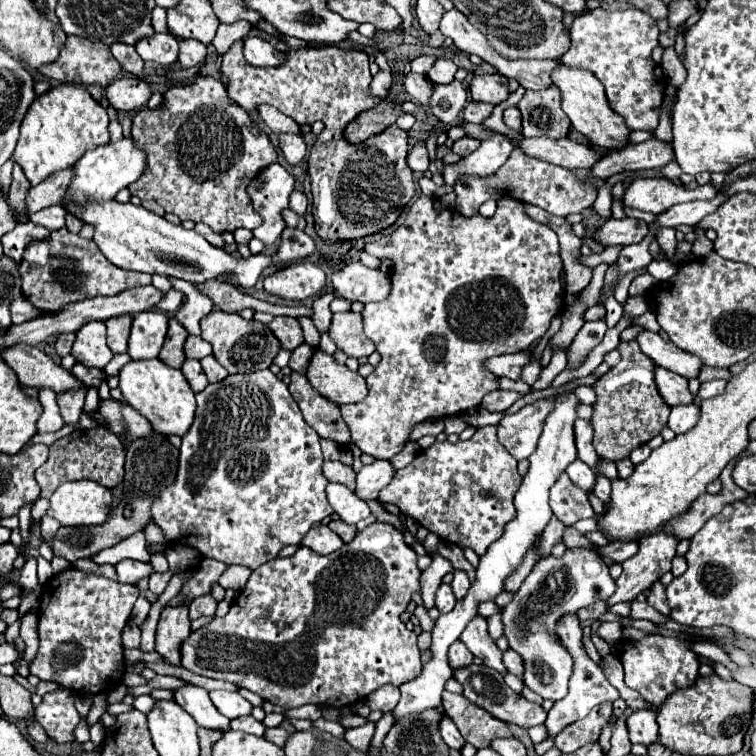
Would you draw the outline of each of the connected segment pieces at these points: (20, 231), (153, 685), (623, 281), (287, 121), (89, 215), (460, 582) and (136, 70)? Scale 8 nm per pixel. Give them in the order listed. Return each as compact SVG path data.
M19 223L13 231L3 235L3 253L7 257L13 257L15 261L21 261L23 251L27 245L35 243L35 241L45 241L51 235L49 229L35 225L35 223Z
M157 675L143 687L127 687L127 693L137 697L137 695L150 694L153 689L171 689L173 691L173 689L181 687L181 683L183 681L177 677Z
M647 267L640 269L639 271L631 271L631 273L627 273L627 275L624 275L620 279L614 297L621 305L623 305L626 302L627 298L629 297L628 288L631 281L635 277L637 277L637 275L640 275L641 273L645 272L647 272Z
M261 105L259 107L259 117L263 119L263 123L269 127L269 131L273 133L297 133L301 135L301 127L297 121L293 121L291 117L283 115L281 111L277 111L271 105Z
M107 201L105 205L89 205L89 209L71 209L69 213L77 215L83 219L87 225L95 227L95 237L93 241L99 245L101 253L113 261L113 265L121 269L131 269L131 271L143 271L143 273L161 273L161 275L173 275L191 283L201 283L207 279L217 279L225 273L235 275L237 285L243 289L255 287L259 275L263 273L265 267L269 265L291 265L295 261L303 261L309 255L317 251L315 241L299 229L285 229L279 239L279 247L273 255L251 255L247 259L239 255L229 255L223 249L217 249L209 245L199 233L189 231L181 225L173 225L165 221L163 217L143 209L135 207L133 203L117 203L117 201Z
M455 569L453 571L453 583L451 583L451 587L453 587L453 593L455 593L457 599L461 599L467 593L469 585L471 585L469 575L465 571L461 571L461 569Z
M117 43L117 45L111 47L111 53L113 53L113 57L117 57L117 61L121 63L121 67L123 67L125 71L129 71L129 73L141 77L145 63L143 63L143 59L139 57L139 53L135 51L133 45Z

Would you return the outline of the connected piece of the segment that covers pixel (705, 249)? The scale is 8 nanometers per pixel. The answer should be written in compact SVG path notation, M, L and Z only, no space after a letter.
M695 229L695 235L697 235L697 239L693 241L693 251L691 251L695 257L709 255L709 253L715 251L713 249L713 241L707 239L707 235L705 235L705 229Z

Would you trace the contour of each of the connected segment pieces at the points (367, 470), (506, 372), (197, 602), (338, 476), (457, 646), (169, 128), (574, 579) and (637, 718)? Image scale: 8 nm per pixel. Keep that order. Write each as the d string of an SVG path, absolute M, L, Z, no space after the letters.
M375 459L371 465L363 465L357 473L357 497L361 499L377 499L379 491L391 483L395 475L395 467L391 461Z
M513 353L513 355L497 355L491 359L483 361L483 367L491 371L497 377L509 377L509 379L519 379L521 367L529 363L529 355L525 353Z
M207 593L193 599L193 603L189 605L189 617L197 619L201 615L215 615L215 609L217 609L217 601Z
M325 461L323 473L325 477L329 477L329 481L341 483L351 491L355 491L355 469L351 465L345 465L341 461Z
M455 641L449 649L449 663L453 669L459 669L459 667L465 667L473 661L473 653L467 649L465 643L461 641Z
M197 75L193 83L173 85L165 93L163 105L157 109L141 109L133 117L133 141L145 151L147 167L141 177L129 185L131 195L141 201L159 203L165 213L175 213L181 221L191 219L193 223L207 223L213 231L235 231L237 227L255 229L261 225L261 217L255 213L249 197L247 185L253 173L261 167L277 161L277 151L269 141L269 135L245 113L235 101L229 99L223 83L215 77Z
M567 549L565 555L561 559L555 557L547 557L537 561L537 565L533 567L533 571L527 575L527 579L523 581L521 589L515 593L513 601L509 605L505 605L503 611L503 625L505 625L505 637L509 639L509 647L515 649L517 653L521 653L523 661L525 661L525 675L523 675L523 683L535 691L537 695L541 695L543 699L551 699L551 701L559 701L567 695L567 681L573 673L573 657L555 643L555 625L559 621L559 617L563 617L565 613L577 613L577 609L587 607L599 599L609 599L615 593L615 581L609 575L609 567L607 563L593 551L589 549Z
M637 709L627 717L627 731L631 743L651 745L657 741L657 713L653 709Z

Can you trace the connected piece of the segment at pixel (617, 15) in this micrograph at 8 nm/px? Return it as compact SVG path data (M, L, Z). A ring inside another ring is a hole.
M599 7L573 23L571 47L561 57L561 63L593 71L605 87L609 105L625 119L629 131L655 131L661 119L661 103L667 85L663 69L651 59L651 51L659 45L657 39L657 21L645 11L631 7L611 13Z

